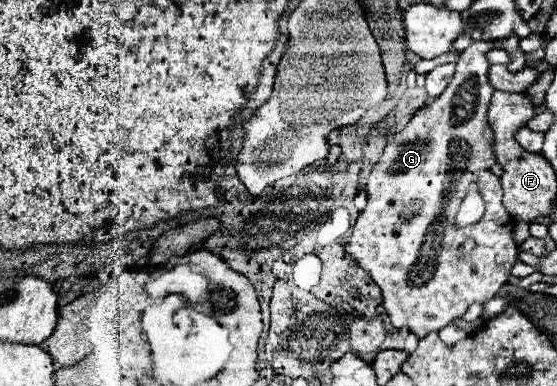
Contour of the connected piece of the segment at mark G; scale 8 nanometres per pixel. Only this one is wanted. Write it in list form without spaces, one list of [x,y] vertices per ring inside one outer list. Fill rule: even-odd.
[[[469,45],[463,51],[463,59],[457,61],[455,77],[447,85],[447,89],[431,103],[417,109],[411,121],[401,131],[389,137],[381,159],[369,173],[367,207],[357,217],[351,239],[345,247],[345,251],[355,257],[359,267],[365,269],[371,279],[381,287],[383,307],[393,327],[407,327],[417,337],[425,337],[431,331],[443,329],[453,319],[461,317],[471,307],[471,303],[485,303],[495,297],[501,285],[509,279],[511,267],[517,261],[519,247],[511,235],[515,221],[511,221],[511,215],[501,203],[503,191],[499,177],[491,173],[491,167],[495,165],[495,155],[491,149],[493,131],[487,123],[487,107],[493,95],[493,87],[487,79],[489,63],[485,59],[485,53],[489,49],[495,49],[495,45]],[[471,185],[477,185],[483,195],[485,215],[483,219],[479,219],[479,223],[473,223],[471,227],[455,227],[459,203],[463,201],[463,195],[467,195]],[[407,203],[417,205],[411,219],[403,219],[403,209],[407,207]],[[467,237],[475,239],[477,247],[471,255],[461,257],[457,249]]]

